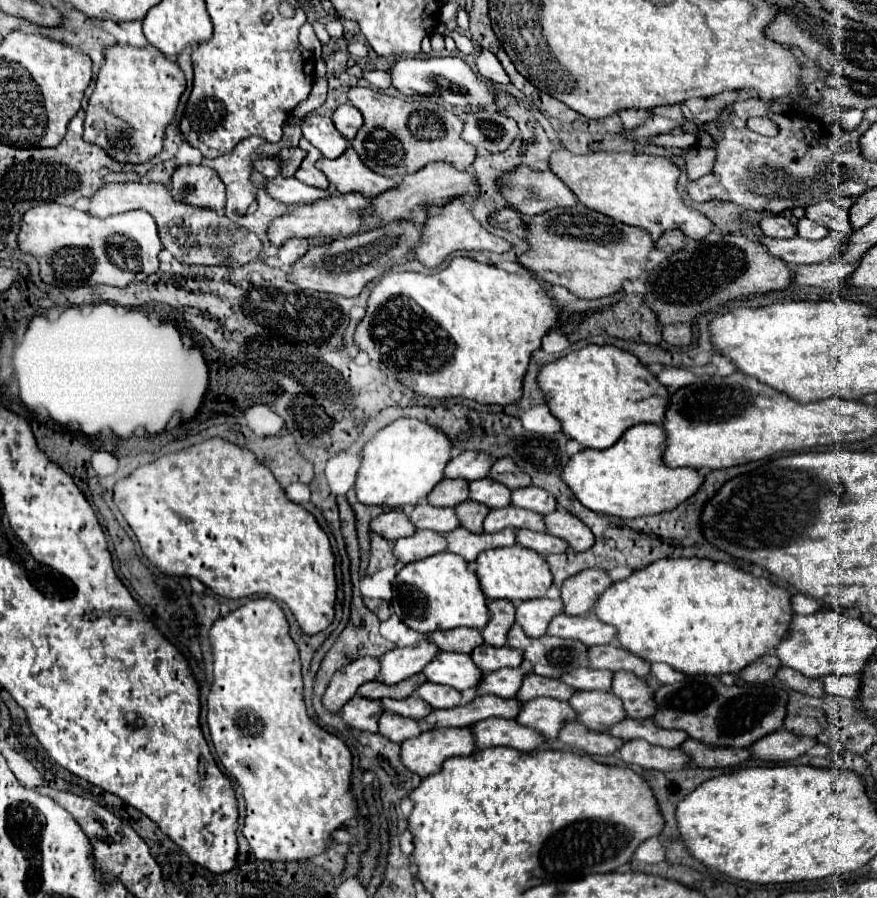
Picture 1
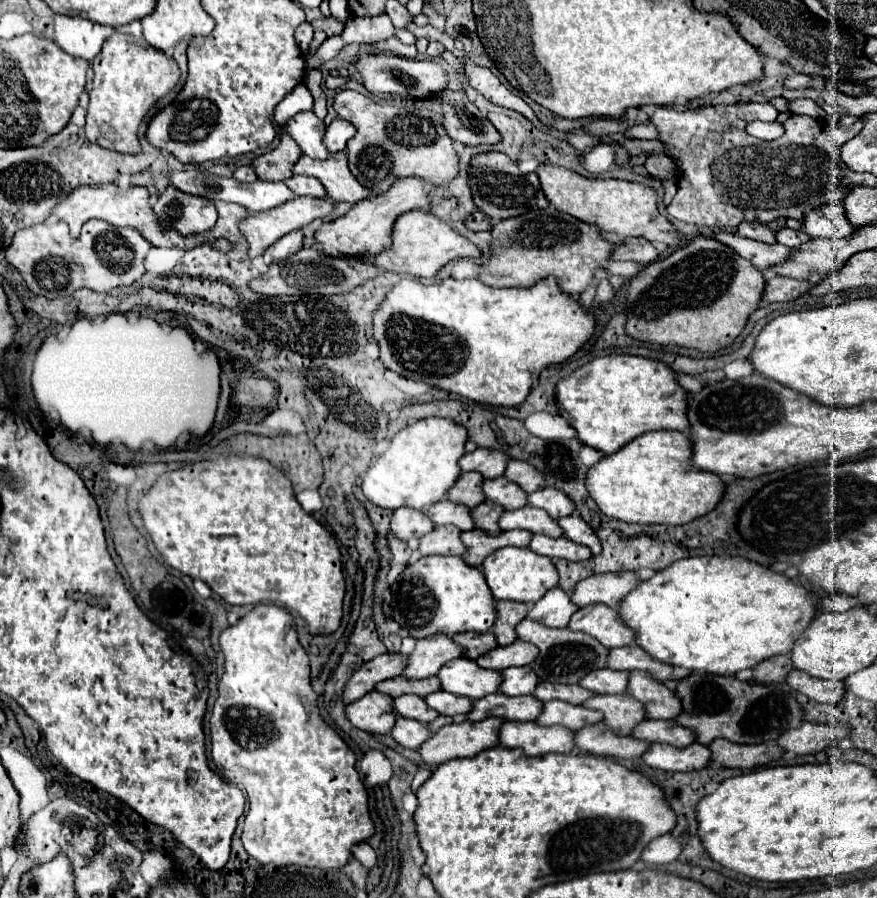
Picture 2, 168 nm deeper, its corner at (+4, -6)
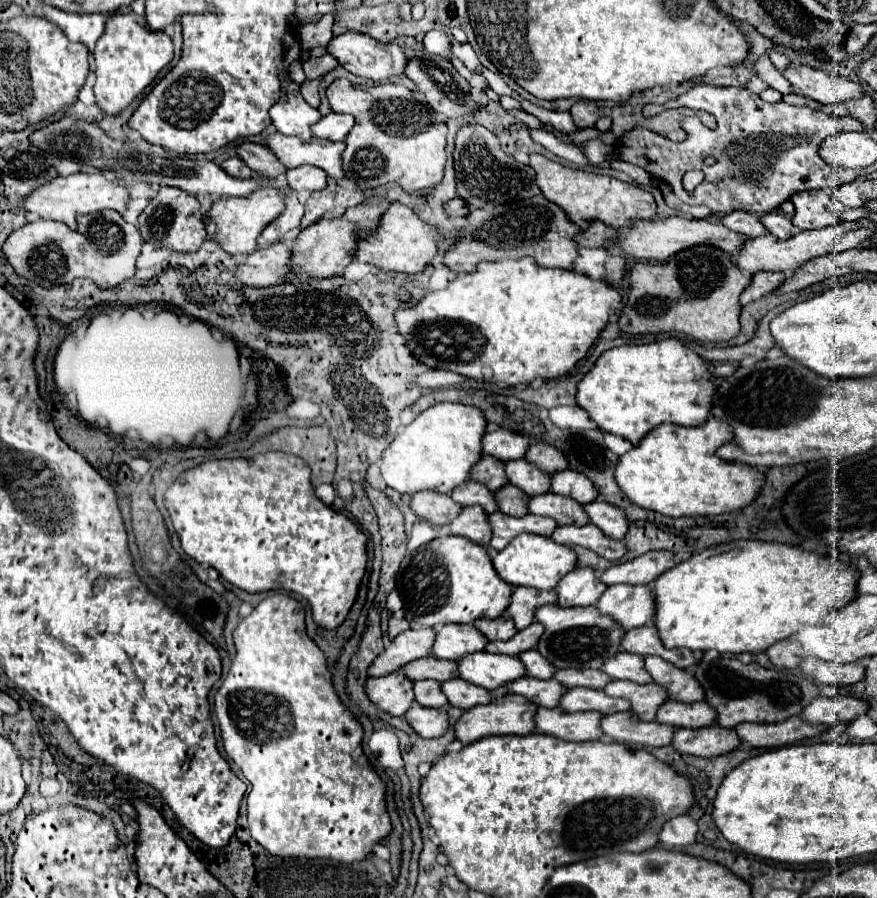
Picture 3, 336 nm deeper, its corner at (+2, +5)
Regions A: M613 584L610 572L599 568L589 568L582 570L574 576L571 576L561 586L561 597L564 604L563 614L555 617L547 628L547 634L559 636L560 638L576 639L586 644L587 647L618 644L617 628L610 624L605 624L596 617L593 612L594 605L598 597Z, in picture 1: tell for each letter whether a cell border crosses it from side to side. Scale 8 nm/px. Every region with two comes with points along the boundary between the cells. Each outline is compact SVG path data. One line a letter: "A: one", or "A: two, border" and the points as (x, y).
A: two, border (592, 611), (582, 615), (563, 613)

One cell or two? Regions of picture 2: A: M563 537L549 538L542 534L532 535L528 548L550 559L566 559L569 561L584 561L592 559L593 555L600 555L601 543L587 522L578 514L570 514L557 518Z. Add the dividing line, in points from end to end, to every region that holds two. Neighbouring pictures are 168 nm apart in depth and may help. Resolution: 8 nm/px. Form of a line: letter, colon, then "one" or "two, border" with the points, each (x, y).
A: two, border (562, 537), (567, 537), (576, 543), (582, 543), (593, 554)

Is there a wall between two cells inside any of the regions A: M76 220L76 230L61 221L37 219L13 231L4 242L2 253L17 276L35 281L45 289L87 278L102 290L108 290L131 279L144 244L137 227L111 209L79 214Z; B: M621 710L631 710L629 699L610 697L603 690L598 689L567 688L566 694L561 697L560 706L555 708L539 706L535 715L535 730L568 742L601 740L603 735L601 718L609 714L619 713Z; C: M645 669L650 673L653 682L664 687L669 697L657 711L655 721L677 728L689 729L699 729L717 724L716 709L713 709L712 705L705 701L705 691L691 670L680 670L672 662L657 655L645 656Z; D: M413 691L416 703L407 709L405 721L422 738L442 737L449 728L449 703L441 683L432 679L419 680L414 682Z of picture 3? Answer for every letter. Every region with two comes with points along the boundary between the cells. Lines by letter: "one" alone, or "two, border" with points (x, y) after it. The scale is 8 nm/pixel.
A: one
B: two, border (559, 707), (567, 712), (592, 710), (601, 712), (604, 715)
C: two, border (668, 698), (683, 702), (704, 701)
D: two, border (416, 703), (428, 707), (447, 707)

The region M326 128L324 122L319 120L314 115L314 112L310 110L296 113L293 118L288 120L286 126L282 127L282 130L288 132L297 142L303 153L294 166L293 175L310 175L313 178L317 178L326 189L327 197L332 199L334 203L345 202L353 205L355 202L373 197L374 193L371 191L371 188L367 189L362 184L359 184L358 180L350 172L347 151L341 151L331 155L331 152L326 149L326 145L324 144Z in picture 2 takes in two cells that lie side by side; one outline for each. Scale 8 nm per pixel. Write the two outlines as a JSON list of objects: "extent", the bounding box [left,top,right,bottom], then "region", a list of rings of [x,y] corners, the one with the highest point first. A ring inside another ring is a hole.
[{"extent":[282,110,331,160],"region":[[[309,110],[296,113],[282,130],[288,132],[297,142],[303,155],[316,160],[326,160],[331,155],[324,144],[326,128],[324,122]]]},{"extent":[293,151,374,205],"region":[[[347,151],[330,155],[326,160],[302,155],[294,166],[293,175],[310,175],[317,178],[326,189],[327,197],[334,203],[345,202],[353,205],[374,195],[371,188],[367,189],[359,184],[350,172]]]}]

